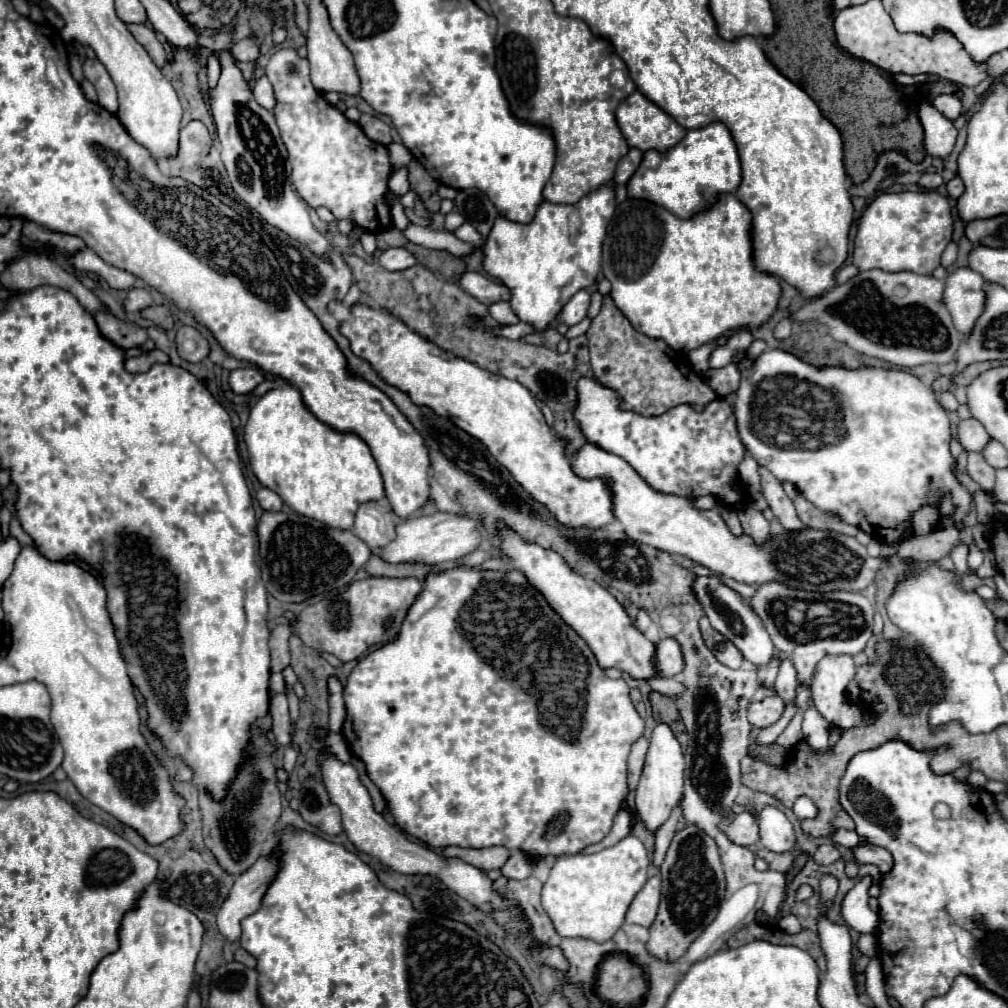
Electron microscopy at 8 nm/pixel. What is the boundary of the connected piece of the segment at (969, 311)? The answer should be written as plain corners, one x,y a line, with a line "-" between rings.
958,268
946,278
944,306
962,336
968,336
974,320
982,316
982,304
986,304
984,284
986,280
970,268

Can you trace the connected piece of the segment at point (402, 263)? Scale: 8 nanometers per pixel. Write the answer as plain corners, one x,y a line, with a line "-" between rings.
386,248
378,262
386,270
406,270
416,264
416,258
406,248

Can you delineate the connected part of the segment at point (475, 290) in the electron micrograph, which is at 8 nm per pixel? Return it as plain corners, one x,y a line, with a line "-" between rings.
464,272
458,284
486,306
492,306
496,302
510,302
510,288
478,272

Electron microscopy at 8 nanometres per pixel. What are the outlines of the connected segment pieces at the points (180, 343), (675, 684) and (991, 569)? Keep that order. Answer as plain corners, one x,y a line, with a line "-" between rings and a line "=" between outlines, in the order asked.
180,326
178,328
176,346
178,346
178,354
188,362
190,360
200,362
200,360
208,358
208,354
210,354
208,340
194,326
=
652,678
648,680
648,684
652,686
652,690
664,696
676,696
678,692
682,692
682,682
678,682
676,678
=
988,550
988,552
986,552
986,560
984,560
984,564
982,564
976,572
978,572
978,576
992,576
992,574
996,574
994,550

